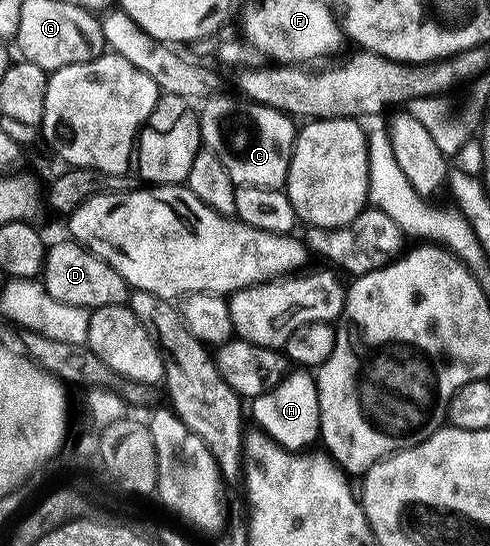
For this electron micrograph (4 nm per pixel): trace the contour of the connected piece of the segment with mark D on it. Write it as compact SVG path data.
M75 240L68 242L56 242L47 247L44 255L44 269L42 281L46 292L54 296L54 300L62 300L62 304L74 304L86 308L89 312L103 306L123 306L127 303L130 287L124 281L124 277L106 260L102 260L97 254L89 252L85 246Z

